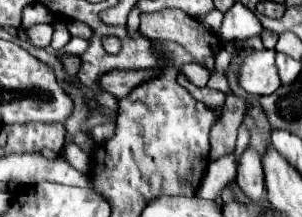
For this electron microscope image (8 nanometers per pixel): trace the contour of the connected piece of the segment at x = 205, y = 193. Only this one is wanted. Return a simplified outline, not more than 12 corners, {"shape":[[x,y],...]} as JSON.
{"shape":[[233,153],[211,161],[195,195],[215,201],[235,177]]}

